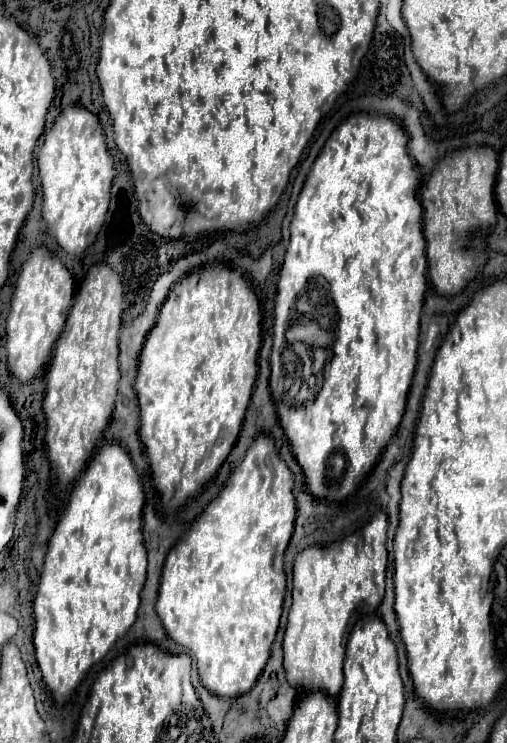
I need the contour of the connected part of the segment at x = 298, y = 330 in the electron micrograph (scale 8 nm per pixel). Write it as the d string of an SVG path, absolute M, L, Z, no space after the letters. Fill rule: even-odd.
M358 113L350 115L330 134L320 156L316 158L308 180L298 196L296 212L290 224L290 244L284 256L284 264L278 280L278 296L274 306L274 346L270 354L270 390L278 420L292 444L292 452L304 472L306 486L314 498L326 502L346 500L362 484L366 474L374 468L390 438L396 434L404 414L406 396L412 384L412 376L418 360L418 334L420 314L426 292L426 240L422 234L422 206L416 198L418 172L408 156L408 134L390 116Z

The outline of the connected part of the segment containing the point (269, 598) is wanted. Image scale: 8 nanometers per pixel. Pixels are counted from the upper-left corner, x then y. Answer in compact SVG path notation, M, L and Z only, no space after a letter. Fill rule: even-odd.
M258 436L228 478L224 490L196 518L166 558L156 612L168 636L196 656L198 676L204 688L220 698L246 694L270 658L286 590L284 550L290 542L290 530L294 532L296 518L292 482L292 472L280 458L274 440L270 436Z

